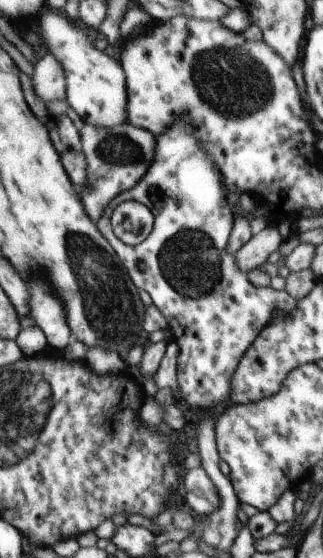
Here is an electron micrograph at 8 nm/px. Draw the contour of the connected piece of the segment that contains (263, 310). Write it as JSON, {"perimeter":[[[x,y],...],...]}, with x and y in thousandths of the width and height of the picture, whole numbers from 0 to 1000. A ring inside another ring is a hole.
{"perimeter":[[[554,213],[554,220],[539,219],[539,224],[517,237],[486,244],[489,262],[483,263],[480,285],[471,292],[464,308],[455,310],[452,317],[443,319],[409,341],[378,346],[341,364],[325,382],[310,389],[303,405],[307,410],[316,412],[319,421],[356,444],[356,450],[362,450],[375,475],[396,482],[409,505],[418,505],[424,514],[433,514],[440,520],[464,525],[464,530],[474,534],[477,547],[523,575],[520,590],[533,600],[529,611],[542,611],[554,620],[548,683],[554,686],[554,701],[560,701],[563,708],[560,715],[567,715],[585,729],[585,738],[641,740],[644,733],[672,729],[678,722],[690,722],[690,719],[703,719],[703,715],[715,717],[712,704],[721,703],[724,672],[728,667],[737,665],[740,652],[749,651],[752,638],[762,636],[765,627],[774,625],[774,622],[789,615],[789,609],[796,609],[808,600],[814,590],[824,590],[827,584],[839,582],[839,579],[858,573],[864,566],[885,566],[889,563],[907,561],[910,554],[923,550],[923,536],[913,536],[885,518],[851,520],[845,514],[799,516],[771,504],[768,491],[746,486],[728,457],[721,457],[709,446],[712,425],[721,421],[724,400],[731,398],[737,378],[728,369],[709,371],[709,364],[703,364],[706,341],[700,339],[684,305],[659,285],[653,285],[647,267],[641,267],[641,262],[625,258],[610,238],[613,233],[604,228],[591,228],[588,219],[585,224],[573,224],[573,219]],[[399,358],[424,358],[446,364],[461,371],[461,375],[467,375],[467,378],[474,378],[483,389],[483,401],[477,403],[474,418],[467,418],[443,435],[421,441],[396,441],[387,434],[378,434],[375,428],[362,425],[362,419],[353,416],[353,407],[347,405],[347,385],[353,384],[353,375],[368,366]],[[430,468],[449,470],[455,477],[449,486],[437,486],[437,482],[430,482]]]}

